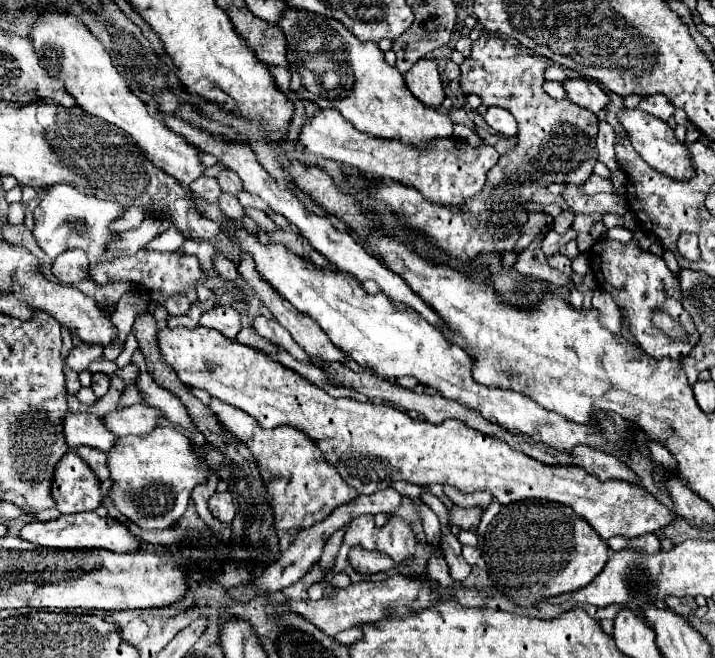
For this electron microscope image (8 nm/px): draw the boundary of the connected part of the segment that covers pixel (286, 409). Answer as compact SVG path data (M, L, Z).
M206 327L164 329L158 333L158 341L160 341L160 351L162 351L164 361L174 367L182 383L204 389L212 397L246 411L264 429L290 425L290 427L296 427L298 431L304 431L322 451L326 463L332 463L340 471L342 479L350 487L354 487L358 493L370 495L380 489L386 489L392 483L408 481L414 485L432 485L432 483L452 485L454 489L462 493L474 493L474 491L488 489L492 497L498 499L498 503L502 505L508 505L520 499L548 499L548 501L572 507L576 515L586 519L596 529L596 533L606 541L616 535L624 539L634 539L644 533L652 533L660 527L666 527L674 517L660 501L656 501L654 495L650 495L640 485L630 485L630 483L614 481L614 479L600 481L594 475L588 475L578 465L554 465L554 467L544 465L524 455L522 451L508 447L504 441L498 441L480 431L474 431L456 419L448 419L440 425L434 425L430 421L412 419L406 413L390 405L360 403L352 397L338 397L338 399L330 397L324 389L316 387L306 377L274 361L262 349L226 339L218 331L212 331Z

